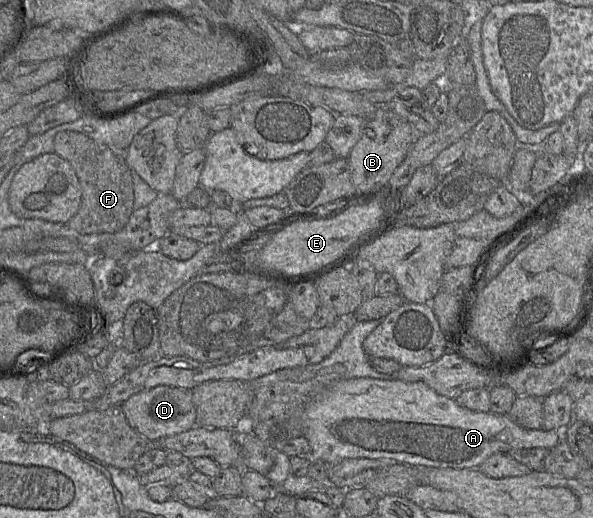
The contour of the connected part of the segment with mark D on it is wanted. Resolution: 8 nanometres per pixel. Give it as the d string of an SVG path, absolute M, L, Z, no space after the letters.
M159 385L132 395L121 405L128 424L148 442L174 436L197 425L196 408L190 389Z

